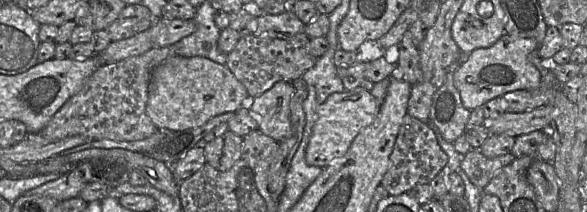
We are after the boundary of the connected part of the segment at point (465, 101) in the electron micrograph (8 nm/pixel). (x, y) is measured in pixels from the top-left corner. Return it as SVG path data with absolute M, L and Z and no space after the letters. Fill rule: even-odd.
M504 34L492 46L478 48L466 55L466 60L453 74L462 104L473 110L487 101L515 90L535 90L539 87L541 73L529 60L528 55L538 50L539 44L532 38L513 37Z

